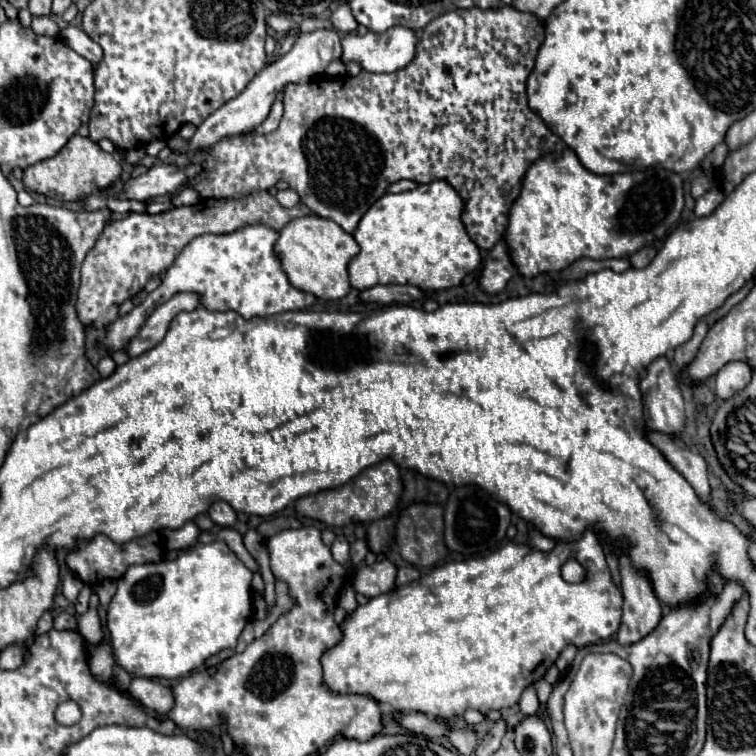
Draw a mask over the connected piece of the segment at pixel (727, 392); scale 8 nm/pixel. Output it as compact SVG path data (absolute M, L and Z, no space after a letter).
M730 361L716 373L716 395L720 399L730 399L736 391L750 383L752 367L746 361Z

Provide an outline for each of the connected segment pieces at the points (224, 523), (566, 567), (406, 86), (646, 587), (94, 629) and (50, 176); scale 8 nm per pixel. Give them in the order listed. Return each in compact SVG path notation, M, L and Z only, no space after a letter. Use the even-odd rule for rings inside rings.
M214 501L208 509L208 515L220 527L232 527L236 523L236 511L226 501Z
M568 559L564 565L562 565L562 577L568 581L568 583L580 583L586 579L586 567L582 567L576 559Z
M504 5L500 9L454 9L448 11L444 15L440 15L438 19L430 21L422 31L418 31L420 43L416 47L416 57L414 61L394 73L388 75L378 75L378 73L370 73L370 71L360 71L356 77L318 77L312 79L310 83L290 83L284 87L284 117L280 121L280 127L268 135L258 135L258 133L248 133L248 135L236 135L236 137L226 137L222 141L218 141L210 151L208 157L204 161L206 171L202 177L194 179L190 183L190 187L198 189L202 197L208 199L238 199L242 195L250 195L254 191L266 191L270 187L274 187L278 181L286 181L290 185L292 191L296 191L300 195L300 201L310 207L310 211L318 217L326 217L332 219L334 223L338 223L346 233L354 233L358 221L362 219L362 215L388 191L388 187L396 181L402 179L412 179L416 183L432 183L436 179L448 181L456 193L462 197L464 201L464 211L462 211L462 223L466 227L466 233L470 235L470 239L476 243L476 247L480 251L490 251L490 247L494 247L494 243L498 243L506 231L508 225L508 211L512 201L516 199L518 191L520 191L520 179L524 177L526 169L530 167L532 161L548 155L548 153L558 153L562 151L566 145L562 143L562 139L558 139L544 123L542 119L538 119L538 115L534 111L530 111L528 107L528 97L526 97L526 77L530 75L530 71L534 69L534 61L536 61L536 53L538 47L544 41L544 25L542 21L534 15L534 13L524 13L518 11L516 7ZM518 39L522 39L522 65L518 63Z
M620 557L620 575L622 575L622 625L618 629L618 643L630 645L638 643L662 619L660 601L656 599L650 581L646 575L630 565L628 557Z
M92 593L88 611L84 615L76 615L82 637L88 643L92 643L92 645L98 645L102 641L102 637L104 637L104 633L102 633L102 621L100 621L100 615L98 615L98 607L100 607L98 595Z
M74 135L58 155L26 167L22 181L26 189L42 193L46 197L54 197L62 201L82 201L86 195L100 195L102 187L110 187L110 183L118 183L120 173L122 173L120 161L112 153L102 151L88 137Z

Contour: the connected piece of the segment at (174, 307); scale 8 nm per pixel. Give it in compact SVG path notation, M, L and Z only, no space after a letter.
M178 293L172 299L168 299L166 303L158 305L152 315L146 319L146 323L140 327L140 331L134 335L134 339L130 339L130 343L126 345L126 353L130 357L138 357L144 351L152 349L154 345L158 345L166 331L170 321L182 313L182 311L192 311L200 305L200 299L196 293Z

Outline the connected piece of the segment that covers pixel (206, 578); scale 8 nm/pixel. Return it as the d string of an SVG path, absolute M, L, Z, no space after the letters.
M224 541L194 545L190 551L180 553L180 557L174 561L130 565L126 575L118 581L118 589L108 605L106 617L116 663L124 667L130 677L178 679L198 669L218 651L234 649L240 633L254 619L250 579L250 569L234 555L234 551L230 551Z

